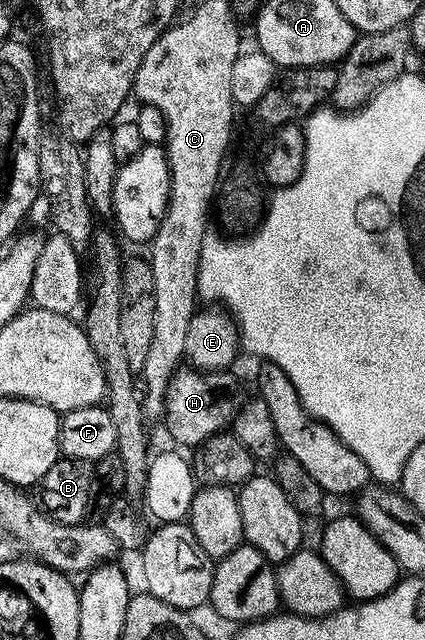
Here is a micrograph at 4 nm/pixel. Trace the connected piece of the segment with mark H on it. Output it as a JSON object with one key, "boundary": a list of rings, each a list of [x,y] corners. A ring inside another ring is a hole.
{"boundary":[[[178,368],[175,371],[165,393],[163,416],[169,420],[169,434],[178,442],[178,447],[198,448],[209,437],[232,427],[237,413],[241,411],[243,397],[240,384],[231,375],[229,372],[206,372],[192,368]]]}

